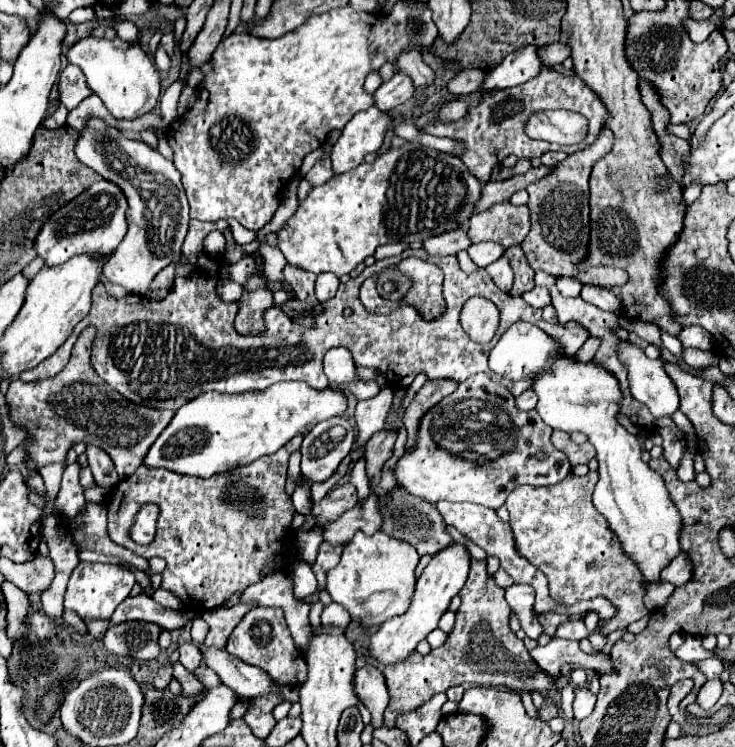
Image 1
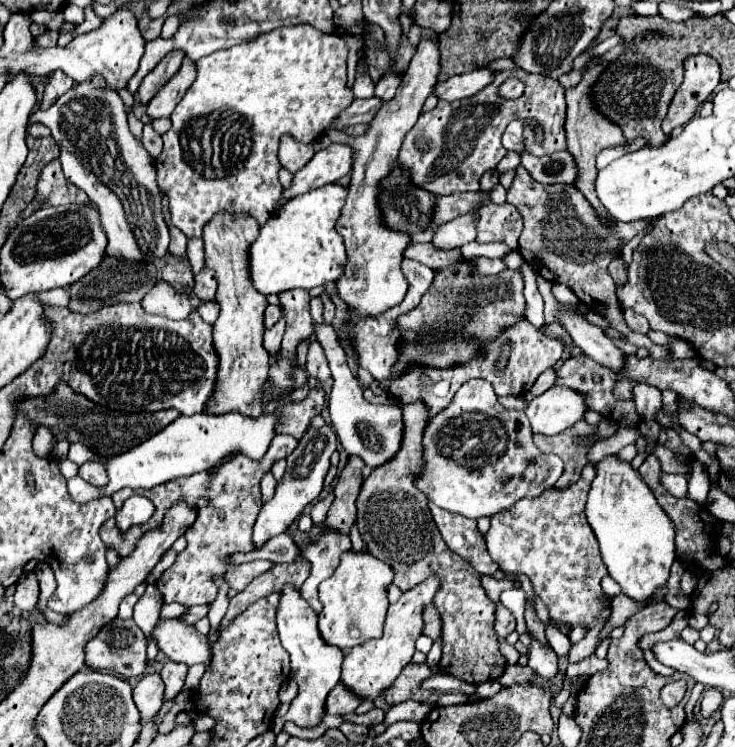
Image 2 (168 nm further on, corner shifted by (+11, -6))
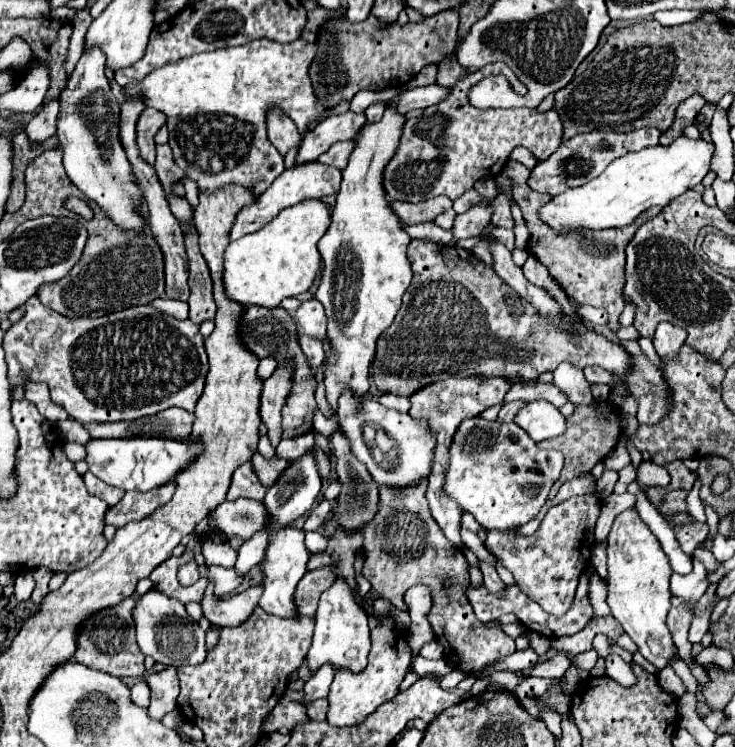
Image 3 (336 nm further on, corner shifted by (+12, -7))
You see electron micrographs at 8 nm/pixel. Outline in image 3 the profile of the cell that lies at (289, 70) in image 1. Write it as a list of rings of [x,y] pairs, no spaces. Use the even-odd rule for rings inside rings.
[[[256,39],[240,47],[226,47],[212,53],[190,55],[188,59],[180,59],[176,63],[166,63],[164,67],[158,67],[156,71],[148,73],[140,83],[130,83],[128,87],[124,87],[124,93],[126,97],[142,97],[146,107],[152,107],[166,115],[174,161],[178,167],[186,169],[188,177],[194,179],[200,189],[218,189],[224,183],[236,183],[252,187],[254,195],[260,197],[284,171],[282,155],[268,141],[266,135],[268,107],[282,107],[300,131],[304,131],[308,123],[312,123],[320,113],[326,111],[318,103],[308,77],[308,65],[314,55],[316,45],[302,39],[286,44]]]

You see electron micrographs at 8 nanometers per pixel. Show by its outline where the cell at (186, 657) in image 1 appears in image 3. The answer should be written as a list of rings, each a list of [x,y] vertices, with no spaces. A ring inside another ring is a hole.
[[[166,667],[164,671],[152,673],[146,679],[146,683],[152,691],[152,703],[148,707],[152,719],[162,719],[166,713],[176,709],[176,697],[178,697],[176,667]]]

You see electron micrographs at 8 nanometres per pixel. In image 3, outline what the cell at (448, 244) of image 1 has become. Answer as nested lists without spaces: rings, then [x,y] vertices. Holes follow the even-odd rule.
[[[472,207],[470,211],[456,215],[452,233],[456,239],[478,237],[480,231],[484,231],[490,225],[490,219],[492,219],[492,207]]]

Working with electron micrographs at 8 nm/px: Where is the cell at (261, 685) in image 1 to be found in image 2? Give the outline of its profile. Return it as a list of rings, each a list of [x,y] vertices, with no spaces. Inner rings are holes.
[[[159,620],[153,638],[157,646],[169,656],[173,662],[183,662],[187,666],[193,664],[211,664],[211,650],[207,636],[199,634],[193,626],[183,624],[181,620]]]

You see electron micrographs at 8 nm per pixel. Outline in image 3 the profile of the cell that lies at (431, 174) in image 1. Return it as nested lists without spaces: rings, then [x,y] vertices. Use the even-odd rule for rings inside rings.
[[[302,201],[284,209],[272,223],[264,225],[252,235],[232,241],[224,253],[222,283],[228,299],[242,305],[258,305],[274,309],[286,297],[306,293],[316,273],[320,271],[322,257],[318,253],[318,239],[330,225],[330,213],[322,201]]]

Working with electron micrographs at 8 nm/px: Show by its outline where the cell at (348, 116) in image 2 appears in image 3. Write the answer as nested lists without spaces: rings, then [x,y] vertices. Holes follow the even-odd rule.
[[[340,113],[340,115],[328,115],[314,131],[310,131],[298,149],[298,155],[294,159],[294,165],[304,165],[316,161],[324,151],[330,149],[336,141],[348,141],[354,139],[360,133],[360,127],[364,127],[366,117],[364,113]]]

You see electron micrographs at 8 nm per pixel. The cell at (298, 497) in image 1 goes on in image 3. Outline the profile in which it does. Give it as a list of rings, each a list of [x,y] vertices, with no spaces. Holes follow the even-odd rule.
[[[318,531],[305,532],[305,545],[311,553],[322,553],[327,550],[327,540]]]

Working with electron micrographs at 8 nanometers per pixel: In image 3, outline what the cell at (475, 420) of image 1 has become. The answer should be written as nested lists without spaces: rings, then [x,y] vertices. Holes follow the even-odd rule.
[[[466,419],[450,447],[450,471],[446,475],[446,493],[460,503],[462,511],[474,515],[484,529],[514,529],[526,525],[538,515],[548,499],[550,487],[560,477],[564,455],[544,451],[516,423]]]

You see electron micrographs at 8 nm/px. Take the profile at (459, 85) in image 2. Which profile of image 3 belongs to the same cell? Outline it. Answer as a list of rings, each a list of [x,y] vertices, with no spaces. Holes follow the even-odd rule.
[[[426,85],[426,87],[414,87],[408,89],[400,95],[400,99],[396,101],[396,111],[400,115],[406,115],[412,109],[426,109],[434,103],[440,103],[444,97],[448,97],[450,89],[444,89],[440,85]]]

